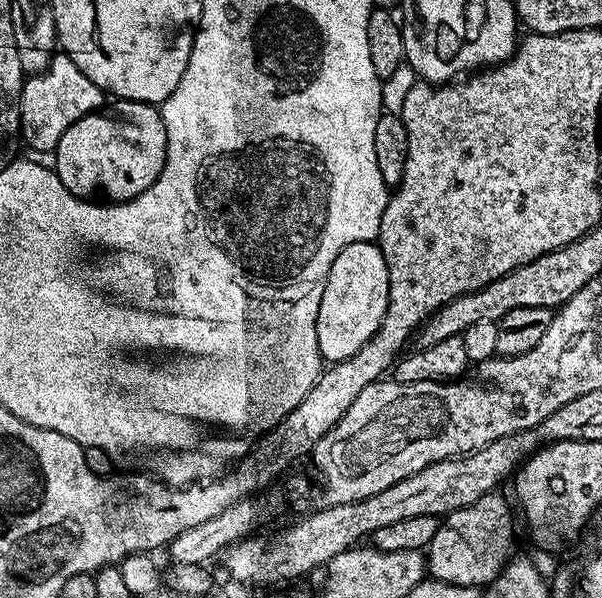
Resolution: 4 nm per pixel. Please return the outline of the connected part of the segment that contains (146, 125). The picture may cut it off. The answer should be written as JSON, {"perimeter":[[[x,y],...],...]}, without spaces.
{"perimeter":[[[118,100],[115,106],[103,109],[76,120],[64,136],[60,136],[60,144],[52,152],[52,169],[60,176],[64,188],[72,192],[78,198],[87,200],[97,196],[107,203],[127,202],[140,192],[152,188],[152,184],[160,176],[166,159],[166,129],[164,120],[157,105],[148,102],[132,102],[129,100]]]}

